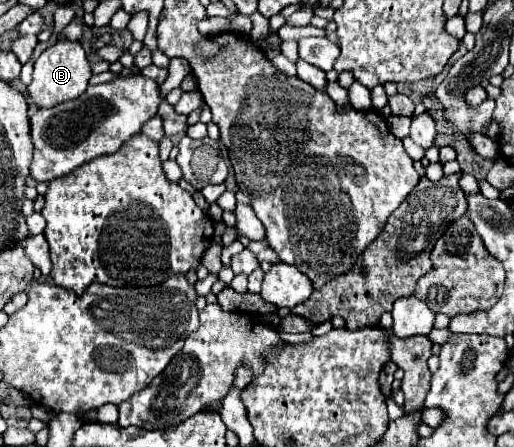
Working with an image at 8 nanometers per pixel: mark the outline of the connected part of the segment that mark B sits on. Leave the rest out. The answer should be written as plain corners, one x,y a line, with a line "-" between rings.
58,39
54,45
44,49
42,55
34,61
34,79
28,87
28,93
38,107
54,107
62,101
70,101
80,93
84,93
90,75
92,71
86,53
82,49
82,43
70,39

